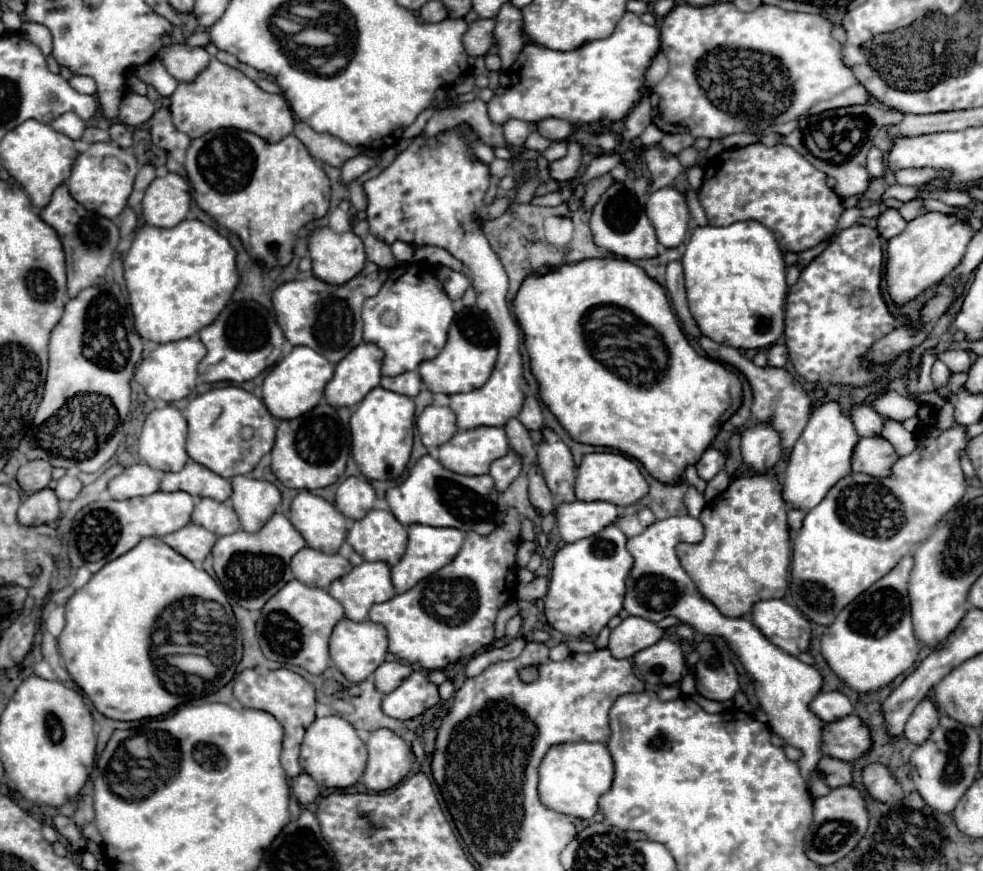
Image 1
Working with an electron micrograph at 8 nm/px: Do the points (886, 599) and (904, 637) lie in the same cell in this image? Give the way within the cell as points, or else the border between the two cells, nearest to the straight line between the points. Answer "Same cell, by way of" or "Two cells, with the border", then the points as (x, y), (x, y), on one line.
Same cell, by way of (906, 618)

